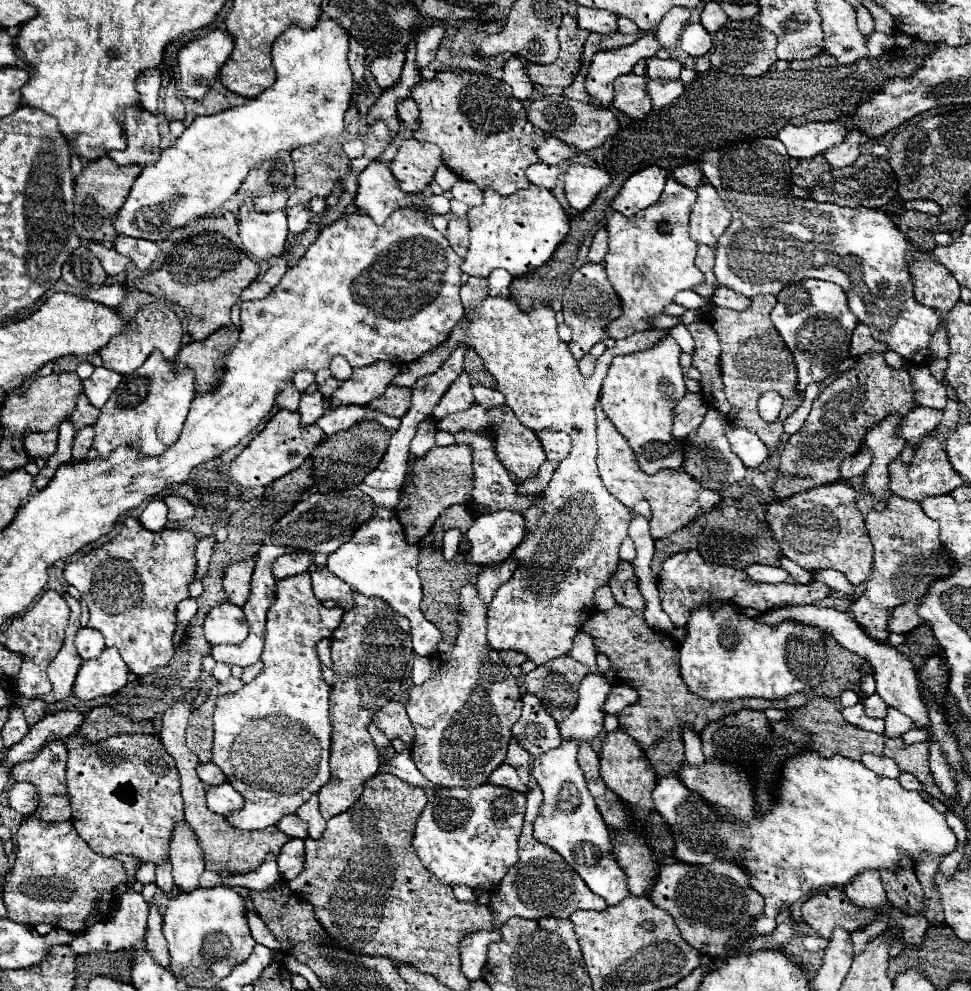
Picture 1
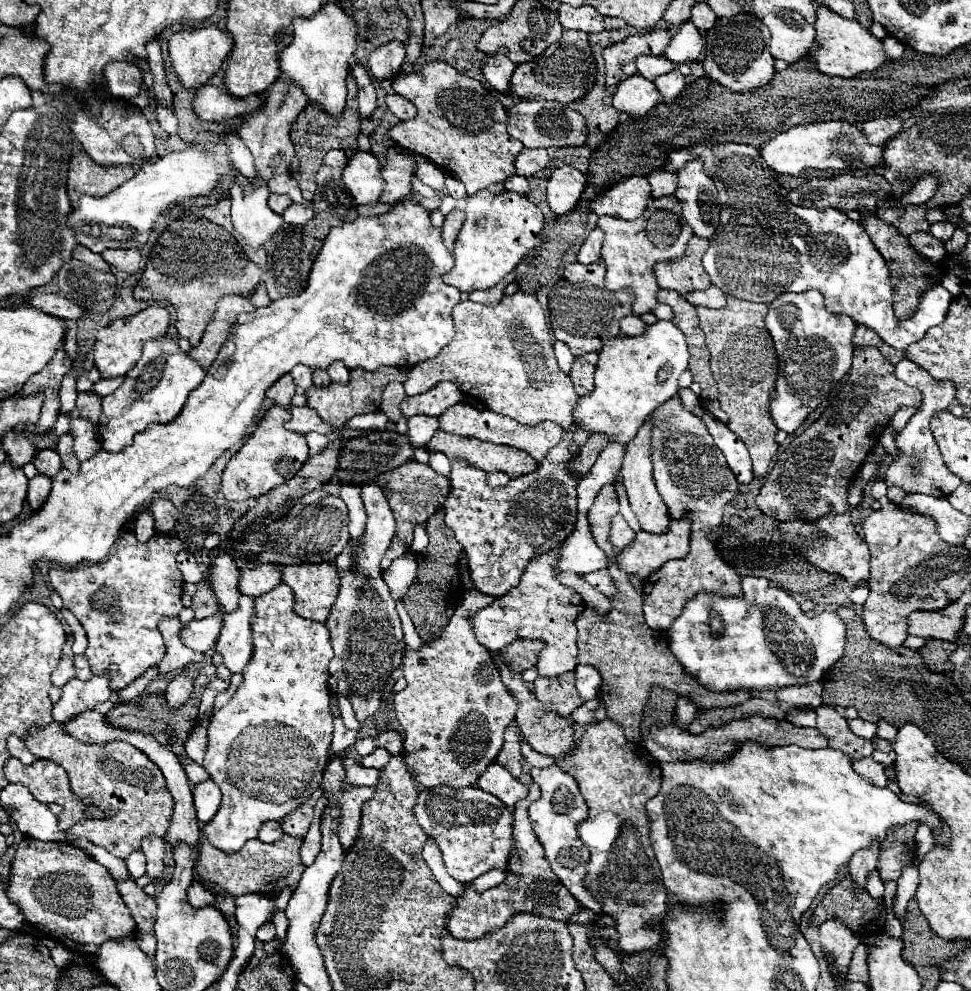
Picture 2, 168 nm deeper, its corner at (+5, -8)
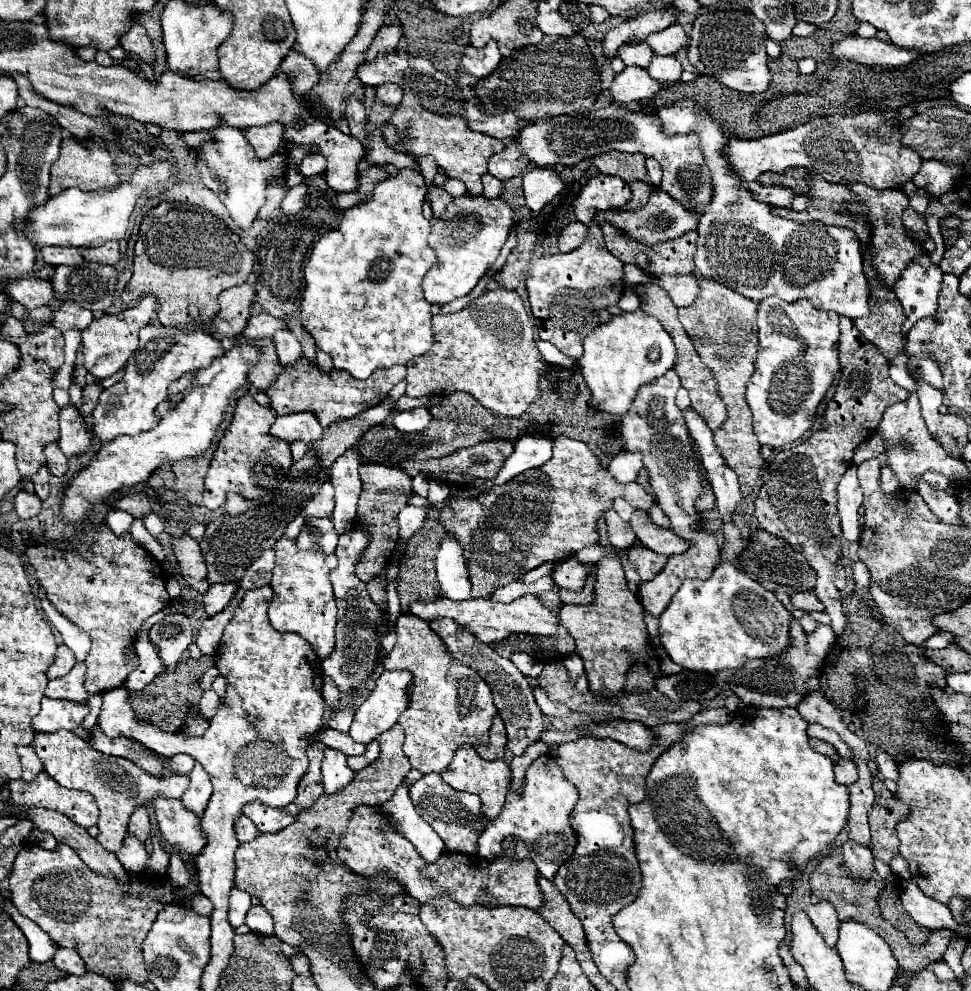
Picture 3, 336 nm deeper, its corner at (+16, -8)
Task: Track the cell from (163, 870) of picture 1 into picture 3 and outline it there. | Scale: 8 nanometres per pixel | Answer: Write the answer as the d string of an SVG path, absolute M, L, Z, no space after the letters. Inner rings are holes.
M136 809L134 815L130 817L128 823L128 833L138 837L142 843L146 843L146 839L150 837L150 817L146 809Z

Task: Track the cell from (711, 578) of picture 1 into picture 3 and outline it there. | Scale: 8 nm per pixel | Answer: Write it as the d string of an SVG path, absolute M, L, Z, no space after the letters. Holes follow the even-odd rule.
M668 371L656 385L646 385L636 395L632 409L622 419L622 439L624 447L630 453L642 453L644 469L648 471L648 483L654 491L654 499L664 515L670 519L670 529L678 537L690 543L688 551L682 555L672 555L664 569L650 581L644 581L638 589L638 601L644 611L652 617L660 617L662 611L672 601L674 593L686 579L708 579L716 565L720 563L720 551L714 533L710 533L700 523L700 513L696 511L696 501L704 489L704 469L700 457L692 449L688 429L682 417L682 411L676 405L676 391L680 389L680 379L676 371Z

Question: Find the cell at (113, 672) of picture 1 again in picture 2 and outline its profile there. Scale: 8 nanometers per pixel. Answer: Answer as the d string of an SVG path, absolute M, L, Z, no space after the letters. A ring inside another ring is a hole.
M95 675L91 681L71 679L63 687L61 699L53 705L53 721L67 723L87 709L95 709L111 695L109 675Z

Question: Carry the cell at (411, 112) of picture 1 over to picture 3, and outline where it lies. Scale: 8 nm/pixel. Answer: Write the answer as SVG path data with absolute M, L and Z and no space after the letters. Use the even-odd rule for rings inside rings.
M392 83L380 85L380 87L376 87L376 97L386 105L398 107L402 101L402 89L398 85L392 85Z

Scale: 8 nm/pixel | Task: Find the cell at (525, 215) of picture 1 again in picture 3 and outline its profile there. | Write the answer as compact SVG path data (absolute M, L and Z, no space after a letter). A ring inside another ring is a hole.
M460 195L452 199L444 217L434 223L428 237L428 243L436 249L438 263L424 275L422 281L426 301L432 305L446 305L468 295L500 255L500 249L506 243L512 227L514 211L504 199L486 199L484 195Z

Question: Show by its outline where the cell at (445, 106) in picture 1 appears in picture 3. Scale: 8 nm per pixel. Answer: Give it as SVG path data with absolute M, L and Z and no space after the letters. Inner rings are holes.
M394 51L388 55L376 57L372 63L364 63L358 69L358 79L364 85L384 85L396 83L402 87L404 97L396 113L388 121L398 131L396 151L412 153L412 155L432 155L438 167L446 169L448 177L460 179L466 183L470 195L482 195L482 175L488 173L488 159L504 149L500 139L488 137L484 133L474 133L468 127L468 119L462 115L464 99L456 99L454 95L462 95L460 87L442 71L436 71L434 65L424 57L412 57L402 51Z

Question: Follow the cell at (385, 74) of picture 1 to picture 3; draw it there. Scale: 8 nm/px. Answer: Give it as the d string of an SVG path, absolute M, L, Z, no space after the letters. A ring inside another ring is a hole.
M396 25L380 27L376 37L374 37L374 41L372 41L372 45L366 51L366 61L372 61L378 53L392 53L392 51L396 51L398 39L400 39L400 27L396 27Z

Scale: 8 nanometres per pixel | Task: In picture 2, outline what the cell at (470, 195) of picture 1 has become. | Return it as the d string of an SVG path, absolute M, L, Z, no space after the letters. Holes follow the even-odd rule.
M447 177L445 179L445 191L453 195L455 199L467 199L467 193L463 189L463 183L457 177Z

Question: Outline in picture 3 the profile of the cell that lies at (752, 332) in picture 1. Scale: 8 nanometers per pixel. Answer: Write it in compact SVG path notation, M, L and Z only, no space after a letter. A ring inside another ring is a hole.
M698 279L698 283L700 283L700 297L690 307L678 309L678 317L680 317L682 327L690 335L698 355L702 357L702 363L708 365L708 369L712 371L712 375L716 379L716 387L718 387L720 399L724 401L726 411L728 411L728 419L714 433L714 441L716 441L718 449L724 453L728 465L736 471L736 475L740 479L742 495L748 497L752 487L754 487L754 483L756 483L758 471L764 465L764 459L760 455L760 443L758 443L758 439L756 439L756 435L752 431L752 413L750 413L746 397L744 397L746 383L748 383L748 379L754 373L754 361L756 361L756 353L758 353L758 335L756 335L756 309L758 307L756 307L756 303L752 299L740 297L736 291L732 291L732 289L724 287L724 285L716 285L712 281L702 281L702 279Z

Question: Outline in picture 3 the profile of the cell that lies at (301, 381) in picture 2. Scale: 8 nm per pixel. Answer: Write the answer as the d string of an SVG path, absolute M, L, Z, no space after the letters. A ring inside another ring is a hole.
M280 331L280 333L276 333L276 351L278 351L280 363L282 363L284 367L296 365L296 361L298 361L300 355L302 355L300 343L298 343L298 339L292 335L292 331Z

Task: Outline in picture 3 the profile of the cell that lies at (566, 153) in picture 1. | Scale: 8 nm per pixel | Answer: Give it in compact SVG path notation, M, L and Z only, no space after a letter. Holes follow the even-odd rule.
M504 141L504 149L490 157L488 173L500 181L506 181L510 177L520 175L528 165L530 165L530 159L522 153L520 143Z

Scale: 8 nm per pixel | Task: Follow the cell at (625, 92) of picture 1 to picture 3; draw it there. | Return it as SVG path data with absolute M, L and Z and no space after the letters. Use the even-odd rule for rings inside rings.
M626 67L622 73L614 77L614 83L610 87L614 101L620 105L648 99L658 91L660 91L660 83L652 81L648 71L640 67Z

